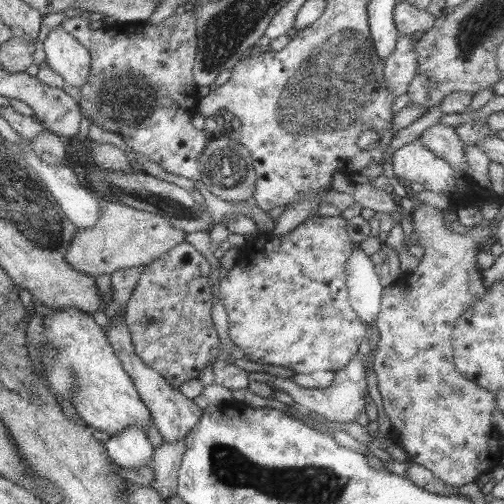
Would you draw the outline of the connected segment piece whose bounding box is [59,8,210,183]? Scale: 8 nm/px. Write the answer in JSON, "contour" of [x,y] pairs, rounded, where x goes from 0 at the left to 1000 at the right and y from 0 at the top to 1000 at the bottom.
{"contour":[[[383,16],[367,22],[359,28],[341,28],[327,36],[317,46],[288,48],[288,42],[276,42],[276,50],[266,44],[224,44],[216,50],[216,56],[198,56],[194,60],[181,60],[177,42],[165,32],[145,32],[141,36],[127,36],[117,50],[139,71],[145,71],[161,91],[177,101],[177,147],[169,155],[169,163],[157,171],[159,192],[149,194],[153,200],[153,212],[157,212],[159,232],[171,232],[181,244],[194,248],[204,258],[234,266],[244,276],[244,282],[258,294],[260,302],[268,306],[280,306],[290,310],[292,317],[315,325],[319,333],[335,345],[367,351],[381,357],[383,363],[397,359],[401,345],[397,343],[397,329],[393,323],[393,310],[407,294],[415,268],[403,258],[391,258],[379,248],[379,232],[389,224],[389,210],[393,202],[391,171],[385,165],[381,151],[381,135],[389,109],[389,56],[391,44],[387,44],[387,28],[383,28]]]}

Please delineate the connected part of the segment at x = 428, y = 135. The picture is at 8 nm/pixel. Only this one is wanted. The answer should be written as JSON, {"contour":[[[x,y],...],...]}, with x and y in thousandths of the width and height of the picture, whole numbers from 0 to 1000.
{"contour":[[[869,242],[845,254],[833,274],[839,290],[869,315],[883,317],[911,345],[935,349],[935,335],[919,306],[921,294],[931,286],[911,274],[907,256]]]}

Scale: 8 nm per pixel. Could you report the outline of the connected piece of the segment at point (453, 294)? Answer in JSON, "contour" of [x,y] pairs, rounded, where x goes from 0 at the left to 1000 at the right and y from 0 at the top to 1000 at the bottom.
{"contour":[[[827,403],[817,417],[817,452],[829,464],[823,484],[839,492],[839,506],[817,538],[796,544],[772,569],[756,577],[756,611],[744,629],[752,661],[742,706],[740,740],[748,750],[748,774],[756,784],[760,813],[772,827],[776,849],[810,911],[847,929],[863,948],[897,966],[938,956],[954,940],[972,937],[990,921],[992,877],[988,855],[976,847],[974,819],[984,796],[974,778],[925,754],[899,726],[893,677],[899,639],[938,595],[958,587],[956,550],[944,526],[948,486],[982,464],[982,442],[956,435],[950,444],[929,452],[923,464],[899,462],[883,448],[879,427],[857,407]]]}

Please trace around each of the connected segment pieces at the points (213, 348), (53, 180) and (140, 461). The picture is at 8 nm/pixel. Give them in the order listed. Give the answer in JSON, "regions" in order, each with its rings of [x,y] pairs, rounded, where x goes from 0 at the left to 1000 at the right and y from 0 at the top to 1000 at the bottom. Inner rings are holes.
{"regions":[[[[375,482],[351,484],[294,528],[282,530],[250,599],[244,639],[258,659],[268,704],[347,774],[365,756],[391,752],[407,722],[415,722],[419,710],[435,708],[438,681],[419,627],[421,571],[415,569],[415,540],[415,522]]],[[[40,274],[34,294],[48,304],[58,331],[73,341],[93,377],[115,401],[125,425],[151,452],[181,452],[196,429],[196,389],[157,367],[141,333],[129,327],[101,329],[81,321],[60,290],[60,282]]],[[[252,845],[238,861],[220,865],[206,879],[208,899],[238,929],[280,929],[300,923],[306,889],[290,861],[272,845]]]]}

